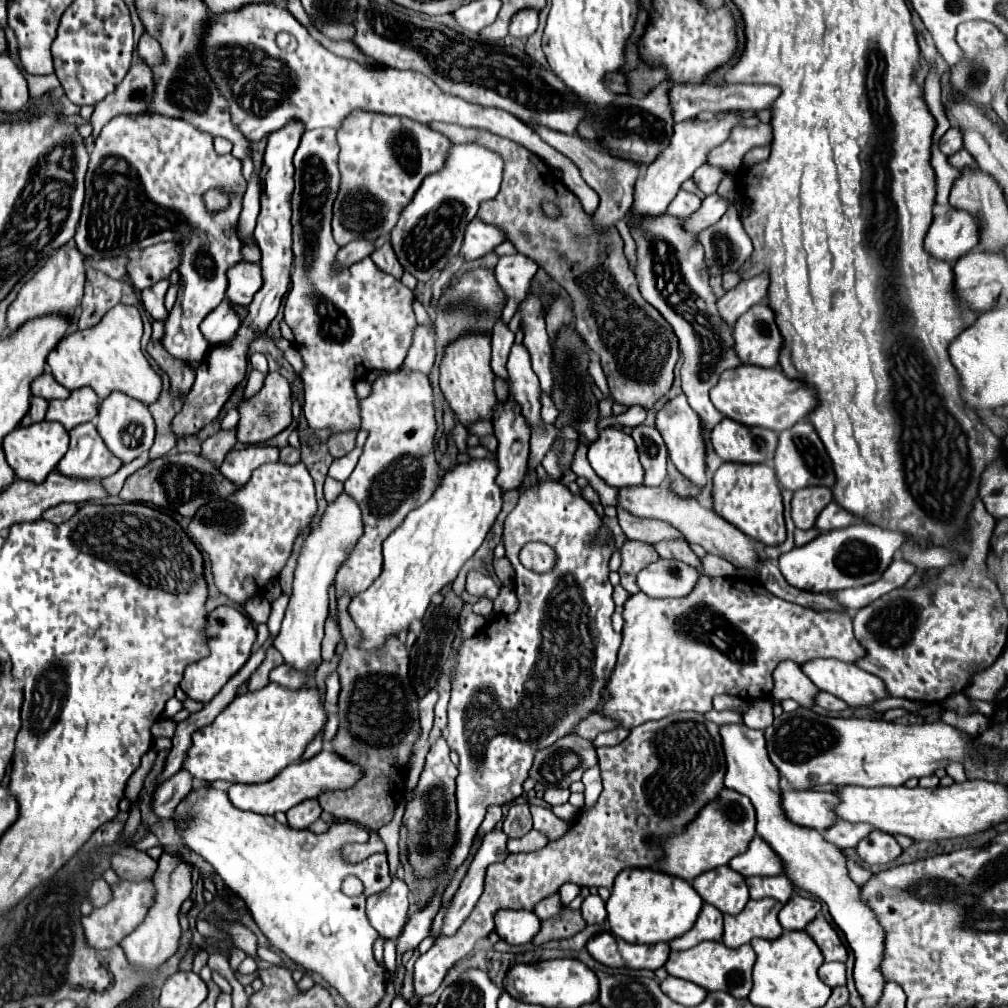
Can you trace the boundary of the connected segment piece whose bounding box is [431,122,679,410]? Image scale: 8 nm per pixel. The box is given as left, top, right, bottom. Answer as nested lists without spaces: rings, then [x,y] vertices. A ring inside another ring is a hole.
[[[439,122],[431,124],[431,128],[445,134],[453,144],[473,142],[473,144],[479,144],[483,148],[497,152],[503,158],[505,168],[503,168],[501,190],[493,200],[487,200],[481,204],[477,216],[491,226],[499,226],[503,230],[505,238],[515,246],[517,252],[535,260],[549,276],[553,276],[569,292],[569,296],[573,300],[575,328],[581,334],[587,348],[599,356],[603,372],[609,382],[611,398],[623,406],[643,406],[645,410],[653,410],[657,400],[667,396],[667,392],[671,390],[673,368],[679,360],[679,342],[677,342],[671,326],[665,322],[665,318],[651,304],[647,304],[647,300],[641,296],[639,286],[637,286],[637,278],[635,278],[633,270],[629,268],[627,258],[623,254],[623,240],[621,240],[619,232],[611,228],[607,236],[601,234],[601,238],[599,238],[599,234],[595,234],[595,226],[591,222],[591,216],[583,210],[579,198],[575,198],[575,194],[571,194],[571,190],[567,190],[565,184],[559,184],[561,180],[555,178],[553,170],[537,154],[529,152],[525,146],[511,142],[507,138],[501,138],[497,134],[491,134],[487,130],[481,130],[481,128],[463,128],[463,126],[439,124]],[[543,200],[557,204],[561,208],[561,218],[549,220],[541,210]],[[605,242],[607,242],[607,254],[599,256],[599,248],[605,246]]]

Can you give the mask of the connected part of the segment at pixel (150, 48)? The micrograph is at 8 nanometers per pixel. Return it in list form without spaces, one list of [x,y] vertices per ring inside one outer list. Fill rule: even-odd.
[[[143,32],[143,36],[141,36],[141,40],[139,40],[139,44],[137,44],[137,50],[139,50],[139,56],[145,60],[145,62],[149,62],[149,64],[157,64],[159,60],[163,60],[163,52],[161,52],[161,46],[147,34],[147,32]]]

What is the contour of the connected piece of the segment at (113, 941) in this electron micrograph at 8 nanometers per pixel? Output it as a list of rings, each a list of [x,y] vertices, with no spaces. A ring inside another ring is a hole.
[[[153,878],[141,880],[141,882],[131,882],[131,880],[119,880],[117,884],[111,886],[111,900],[101,906],[95,908],[89,916],[81,916],[81,926],[87,938],[87,944],[95,950],[107,950],[113,946],[119,946],[119,942],[131,934],[147,916],[149,908],[155,902],[155,884]]]

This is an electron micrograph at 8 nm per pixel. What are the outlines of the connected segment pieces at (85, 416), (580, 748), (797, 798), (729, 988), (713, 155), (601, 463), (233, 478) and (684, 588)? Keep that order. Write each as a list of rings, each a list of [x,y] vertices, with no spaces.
[[[79,388],[71,392],[65,400],[51,400],[47,408],[45,420],[61,422],[67,430],[75,428],[77,424],[91,422],[97,416],[99,398],[91,388]]]
[[[565,736],[553,746],[535,752],[529,776],[547,788],[569,788],[595,764],[597,754],[589,740]]]
[[[787,790],[781,794],[781,808],[785,816],[797,826],[813,828],[819,832],[823,832],[833,824],[835,804],[837,804],[837,798],[831,792]]]
[[[701,942],[695,948],[683,952],[671,952],[665,970],[671,976],[689,980],[709,992],[723,990],[735,998],[747,998],[753,986],[751,982],[753,964],[755,964],[755,950],[751,948],[751,944],[743,944],[739,948],[727,948],[723,942]]]
[[[759,124],[755,128],[735,126],[727,138],[727,142],[719,144],[715,150],[709,152],[707,164],[719,166],[727,172],[739,170],[743,156],[755,146],[767,146],[771,142],[771,126]]]
[[[603,428],[599,438],[589,444],[589,464],[609,486],[637,486],[643,482],[643,466],[635,442],[617,428]]]
[[[253,444],[253,446],[247,446],[245,450],[231,450],[225,456],[219,470],[229,482],[233,482],[235,486],[243,486],[251,478],[251,472],[255,468],[277,460],[279,460],[279,448]]]
[[[659,558],[639,572],[637,586],[651,598],[681,598],[693,590],[697,578],[699,572],[693,566]]]

